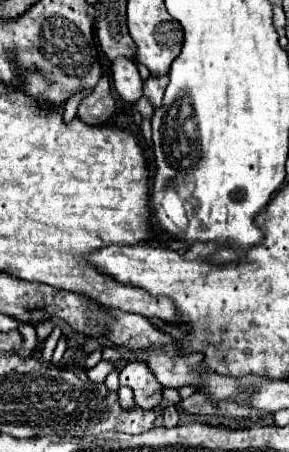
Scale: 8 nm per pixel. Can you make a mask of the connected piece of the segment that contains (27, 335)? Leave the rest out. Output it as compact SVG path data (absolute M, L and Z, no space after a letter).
M20 325L18 331L20 331L20 335L22 335L22 343L24 343L22 349L20 349L19 356L20 358L25 358L34 351L34 347L36 347L36 343L38 343L36 329L34 329L34 325Z

